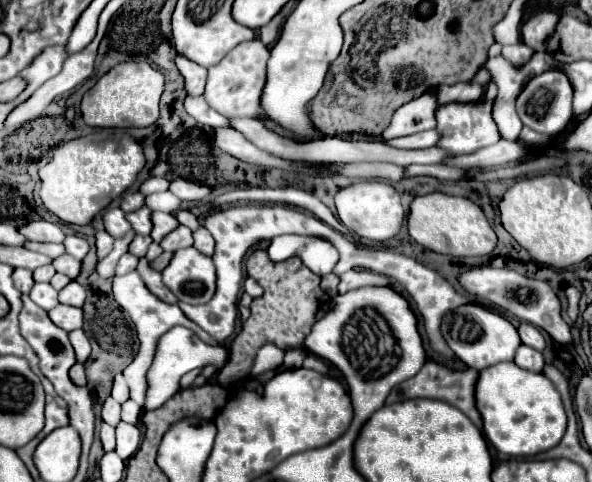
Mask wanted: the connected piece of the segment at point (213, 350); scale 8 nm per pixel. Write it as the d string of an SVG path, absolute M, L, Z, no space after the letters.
M183 326L171 328L169 332L165 332L159 338L151 370L147 372L149 388L147 388L147 396L145 396L145 410L159 408L169 398L173 398L181 390L181 384L179 384L181 376L187 374L189 370L195 370L195 368L201 368L207 364L215 364L221 368L225 362L227 362L227 350L223 346L209 346L209 344L201 342L199 336L193 334L189 328L183 328Z

